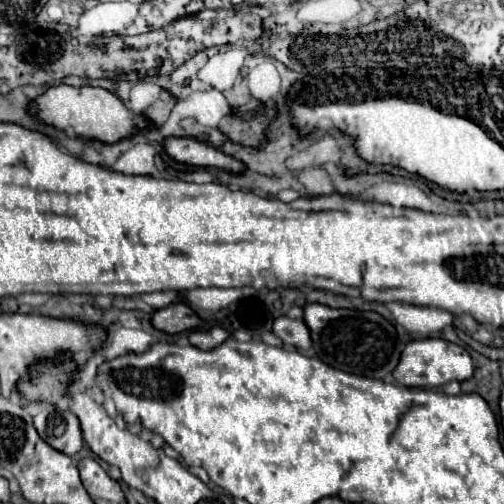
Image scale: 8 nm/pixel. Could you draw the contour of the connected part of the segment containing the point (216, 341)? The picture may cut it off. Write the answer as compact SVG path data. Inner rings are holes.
M216 325L216 327L210 327L210 329L198 329L198 331L192 331L192 333L188 335L190 343L192 343L194 347L198 347L198 349L204 349L204 351L218 347L218 345L224 343L228 337L230 337L230 333L228 333L224 327L218 327L218 325Z

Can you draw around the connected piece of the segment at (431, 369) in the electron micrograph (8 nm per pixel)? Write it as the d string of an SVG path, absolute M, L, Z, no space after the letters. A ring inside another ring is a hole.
M418 339L406 345L392 375L404 387L440 387L450 381L466 381L472 377L472 373L474 365L464 347L444 339Z

